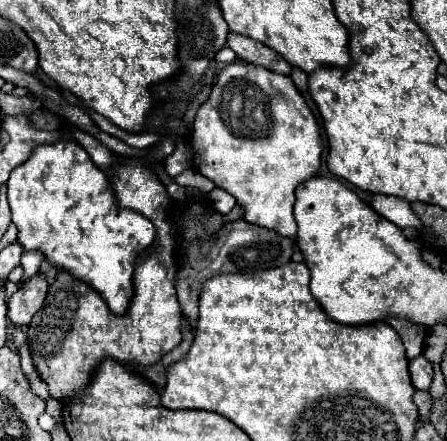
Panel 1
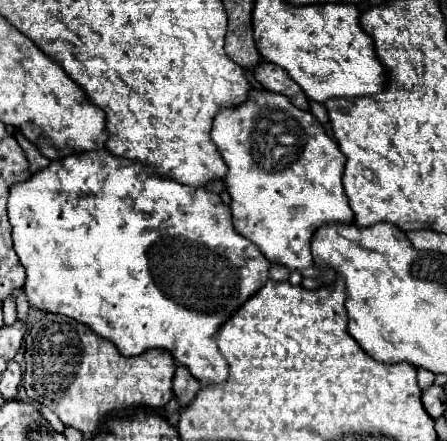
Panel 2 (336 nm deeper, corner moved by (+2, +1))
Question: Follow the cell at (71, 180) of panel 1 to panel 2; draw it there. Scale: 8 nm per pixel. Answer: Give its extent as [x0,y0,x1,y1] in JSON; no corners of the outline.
[8,149,270,385]

